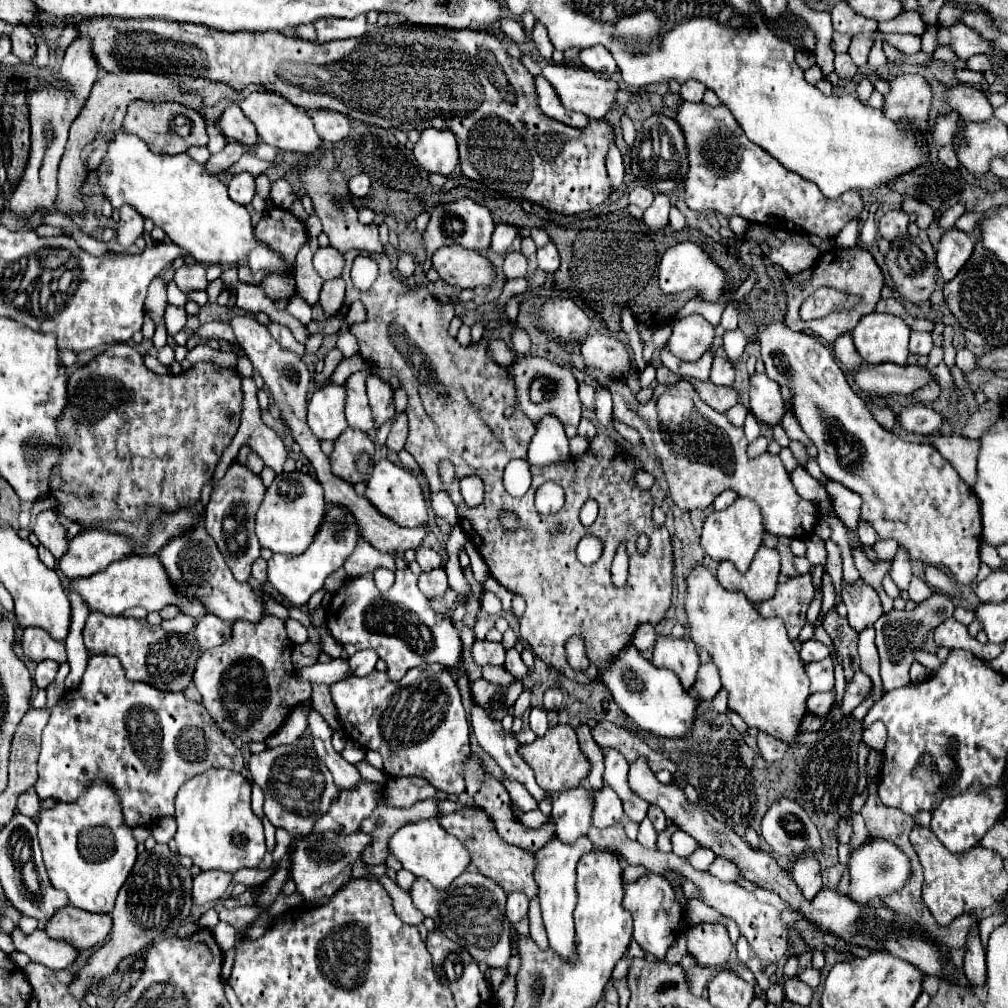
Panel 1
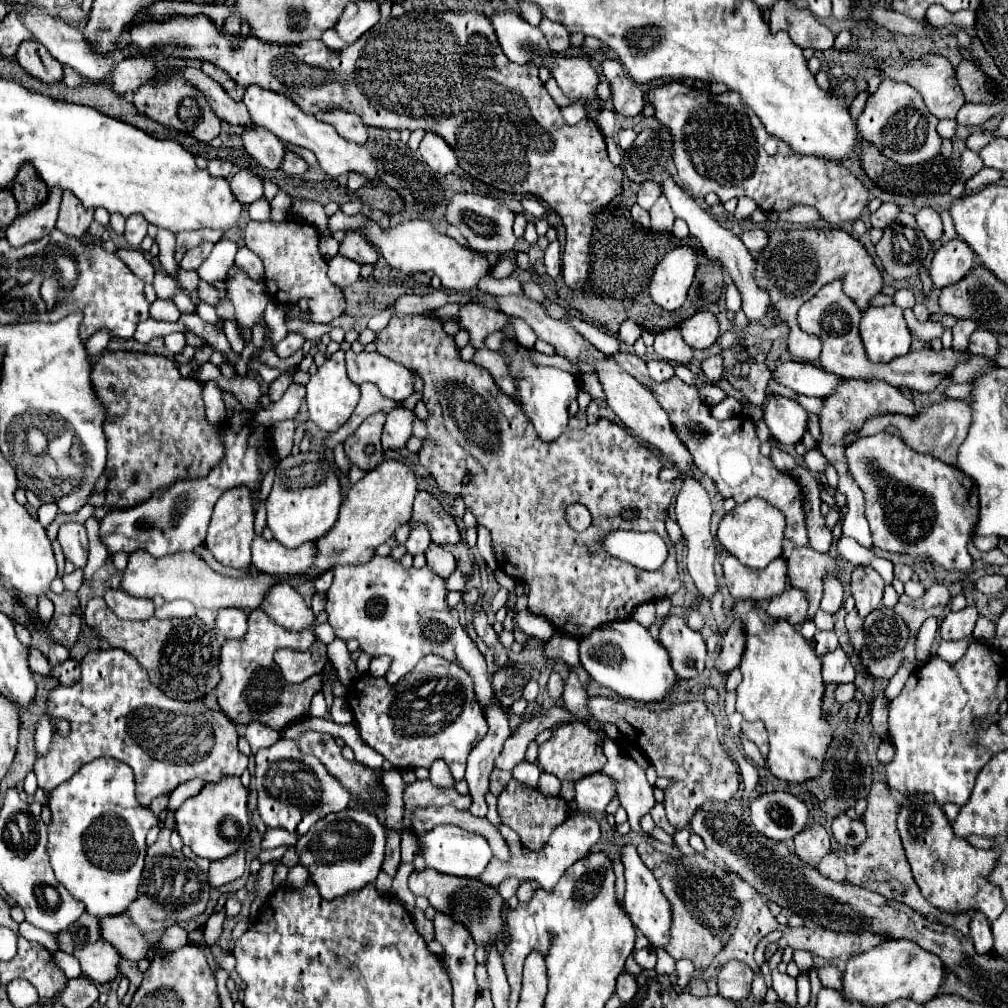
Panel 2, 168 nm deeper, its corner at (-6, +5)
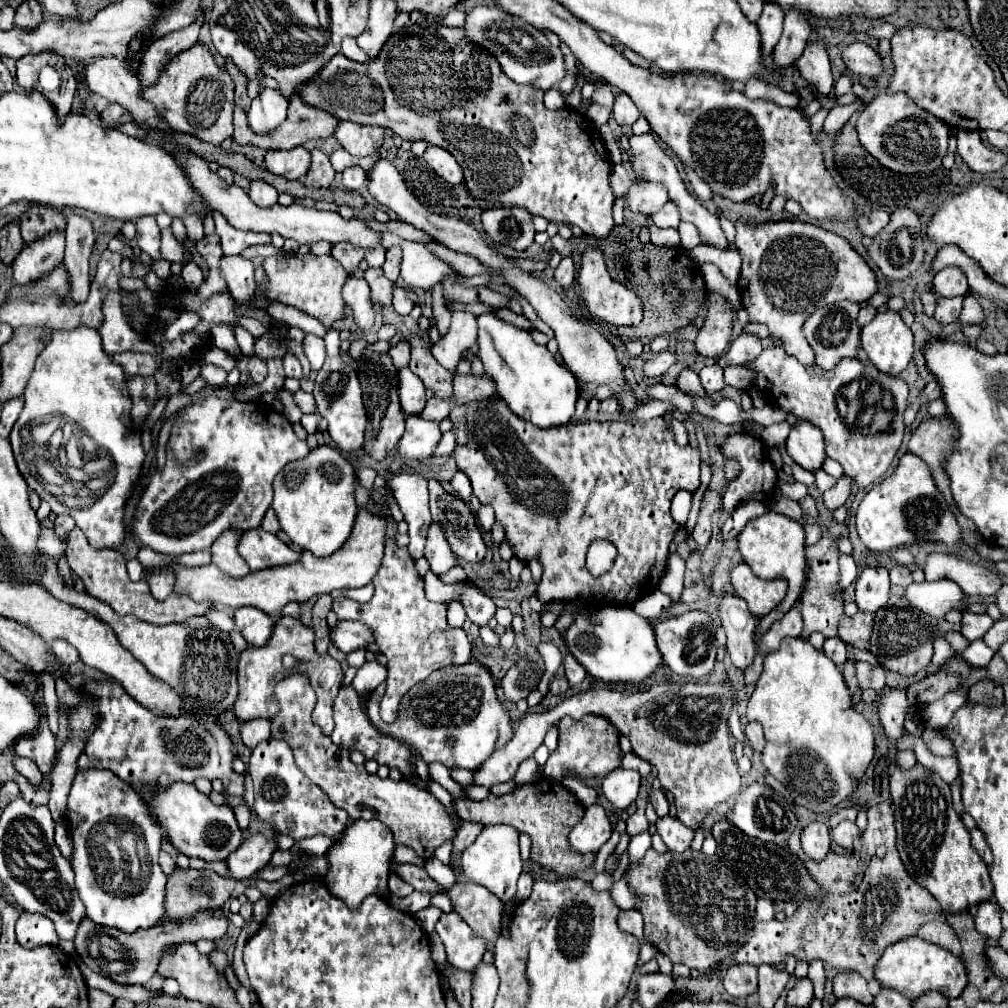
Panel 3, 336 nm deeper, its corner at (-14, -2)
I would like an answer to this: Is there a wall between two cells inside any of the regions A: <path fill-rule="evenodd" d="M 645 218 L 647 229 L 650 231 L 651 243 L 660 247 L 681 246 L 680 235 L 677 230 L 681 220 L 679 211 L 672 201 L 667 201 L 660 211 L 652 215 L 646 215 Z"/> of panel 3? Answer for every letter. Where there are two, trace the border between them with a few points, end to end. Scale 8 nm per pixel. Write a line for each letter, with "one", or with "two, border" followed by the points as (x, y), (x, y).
A: two, border (652, 215), (651, 219), (653, 222), (662, 229), (670, 226), (676, 228)

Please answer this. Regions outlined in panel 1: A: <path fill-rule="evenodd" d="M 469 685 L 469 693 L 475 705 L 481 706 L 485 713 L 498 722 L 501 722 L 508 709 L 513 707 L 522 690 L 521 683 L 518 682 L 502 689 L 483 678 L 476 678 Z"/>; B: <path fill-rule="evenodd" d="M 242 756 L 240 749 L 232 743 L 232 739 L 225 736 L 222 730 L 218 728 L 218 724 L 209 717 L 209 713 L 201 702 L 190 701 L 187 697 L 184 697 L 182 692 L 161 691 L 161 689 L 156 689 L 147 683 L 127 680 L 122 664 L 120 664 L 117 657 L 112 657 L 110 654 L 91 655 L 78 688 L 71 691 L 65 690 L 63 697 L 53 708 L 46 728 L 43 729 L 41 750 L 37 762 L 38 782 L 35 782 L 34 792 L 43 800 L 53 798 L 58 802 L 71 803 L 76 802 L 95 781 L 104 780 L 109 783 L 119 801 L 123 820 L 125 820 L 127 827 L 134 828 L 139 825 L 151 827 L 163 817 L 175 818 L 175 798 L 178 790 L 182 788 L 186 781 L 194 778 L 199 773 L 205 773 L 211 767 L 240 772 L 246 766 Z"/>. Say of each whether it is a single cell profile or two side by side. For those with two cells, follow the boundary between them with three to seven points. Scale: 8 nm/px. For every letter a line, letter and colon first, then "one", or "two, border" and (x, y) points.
A: one
B: one

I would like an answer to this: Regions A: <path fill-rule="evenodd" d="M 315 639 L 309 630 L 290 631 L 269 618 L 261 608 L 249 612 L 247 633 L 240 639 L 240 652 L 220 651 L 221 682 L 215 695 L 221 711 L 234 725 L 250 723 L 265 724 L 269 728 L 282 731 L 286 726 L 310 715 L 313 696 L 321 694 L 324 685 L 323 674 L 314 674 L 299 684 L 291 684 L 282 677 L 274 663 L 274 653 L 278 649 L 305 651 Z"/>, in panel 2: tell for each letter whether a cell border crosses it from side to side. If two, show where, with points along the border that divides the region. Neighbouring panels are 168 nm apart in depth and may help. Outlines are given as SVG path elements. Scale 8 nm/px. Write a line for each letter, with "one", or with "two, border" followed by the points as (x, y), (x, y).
A: one

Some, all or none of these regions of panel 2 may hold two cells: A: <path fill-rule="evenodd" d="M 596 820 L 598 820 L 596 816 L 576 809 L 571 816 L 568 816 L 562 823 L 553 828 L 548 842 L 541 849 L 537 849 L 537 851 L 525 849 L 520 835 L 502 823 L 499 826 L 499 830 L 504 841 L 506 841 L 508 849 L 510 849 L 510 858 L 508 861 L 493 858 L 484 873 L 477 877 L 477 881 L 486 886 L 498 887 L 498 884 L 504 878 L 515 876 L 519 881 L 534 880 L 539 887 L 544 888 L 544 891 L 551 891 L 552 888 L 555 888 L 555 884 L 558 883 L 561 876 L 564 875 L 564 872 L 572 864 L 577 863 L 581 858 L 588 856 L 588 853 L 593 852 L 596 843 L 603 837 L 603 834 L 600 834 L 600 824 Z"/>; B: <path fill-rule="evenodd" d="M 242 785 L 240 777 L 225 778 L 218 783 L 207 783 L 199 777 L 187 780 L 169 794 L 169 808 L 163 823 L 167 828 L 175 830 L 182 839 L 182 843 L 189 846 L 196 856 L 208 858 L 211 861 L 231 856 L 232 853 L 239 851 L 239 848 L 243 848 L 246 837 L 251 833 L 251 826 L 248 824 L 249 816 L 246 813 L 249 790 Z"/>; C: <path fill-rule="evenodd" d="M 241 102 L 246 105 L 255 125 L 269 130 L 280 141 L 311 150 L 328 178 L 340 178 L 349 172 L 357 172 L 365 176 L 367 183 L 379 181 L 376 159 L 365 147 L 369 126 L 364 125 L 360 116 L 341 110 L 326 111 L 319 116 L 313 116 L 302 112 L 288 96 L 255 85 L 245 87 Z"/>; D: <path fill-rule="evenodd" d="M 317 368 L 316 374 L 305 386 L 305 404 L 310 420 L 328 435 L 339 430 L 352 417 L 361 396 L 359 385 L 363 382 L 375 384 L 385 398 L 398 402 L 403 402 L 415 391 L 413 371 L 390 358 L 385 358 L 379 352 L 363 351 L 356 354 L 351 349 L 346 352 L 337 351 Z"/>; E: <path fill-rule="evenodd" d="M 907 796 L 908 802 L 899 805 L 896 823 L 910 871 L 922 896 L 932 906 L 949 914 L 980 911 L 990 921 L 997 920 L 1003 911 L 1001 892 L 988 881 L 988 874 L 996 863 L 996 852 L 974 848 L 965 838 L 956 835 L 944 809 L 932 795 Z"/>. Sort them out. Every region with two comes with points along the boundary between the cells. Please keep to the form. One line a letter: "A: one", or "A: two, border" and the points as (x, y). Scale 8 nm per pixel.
A: one
B: two, border (207, 783), (196, 794), (185, 798), (174, 811), (174, 829)
C: two, border (318, 116), (329, 123), (345, 139), (364, 145)
D: two, border (345, 352), (344, 367), (346, 373), (358, 385)
E: one

